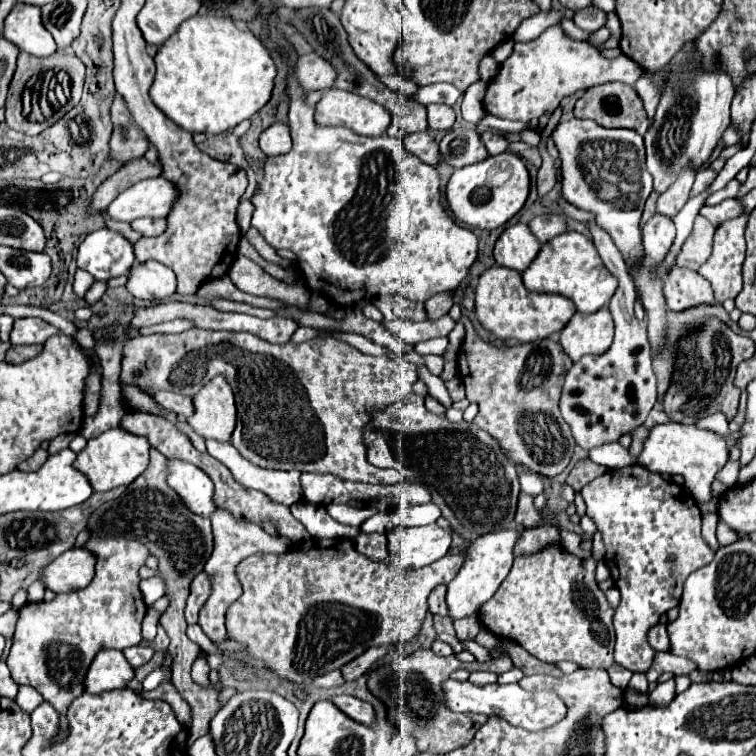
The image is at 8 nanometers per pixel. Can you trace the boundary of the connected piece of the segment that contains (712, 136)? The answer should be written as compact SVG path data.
M685 44L661 68L661 72L665 78L661 100L653 124L643 136L647 148L647 170L653 176L653 188L657 194L663 194L685 166L699 172L699 168L709 160L713 148L731 124L729 106L735 96L735 86L725 66L715 62L707 68L703 54L699 54L693 44Z

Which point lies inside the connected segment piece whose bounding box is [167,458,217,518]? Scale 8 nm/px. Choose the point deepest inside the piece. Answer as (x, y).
(193, 485)

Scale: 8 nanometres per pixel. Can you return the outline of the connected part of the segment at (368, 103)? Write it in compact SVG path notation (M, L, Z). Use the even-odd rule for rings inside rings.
M331 88L317 102L315 120L319 120L321 126L347 126L361 136L383 136L391 114L369 98Z

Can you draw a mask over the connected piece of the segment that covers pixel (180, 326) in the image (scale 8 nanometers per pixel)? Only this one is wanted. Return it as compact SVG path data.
M175 319L172 321L164 322L162 324L145 327L138 330L139 335L149 335L154 333L180 333L185 330L191 329L194 324L187 319Z

